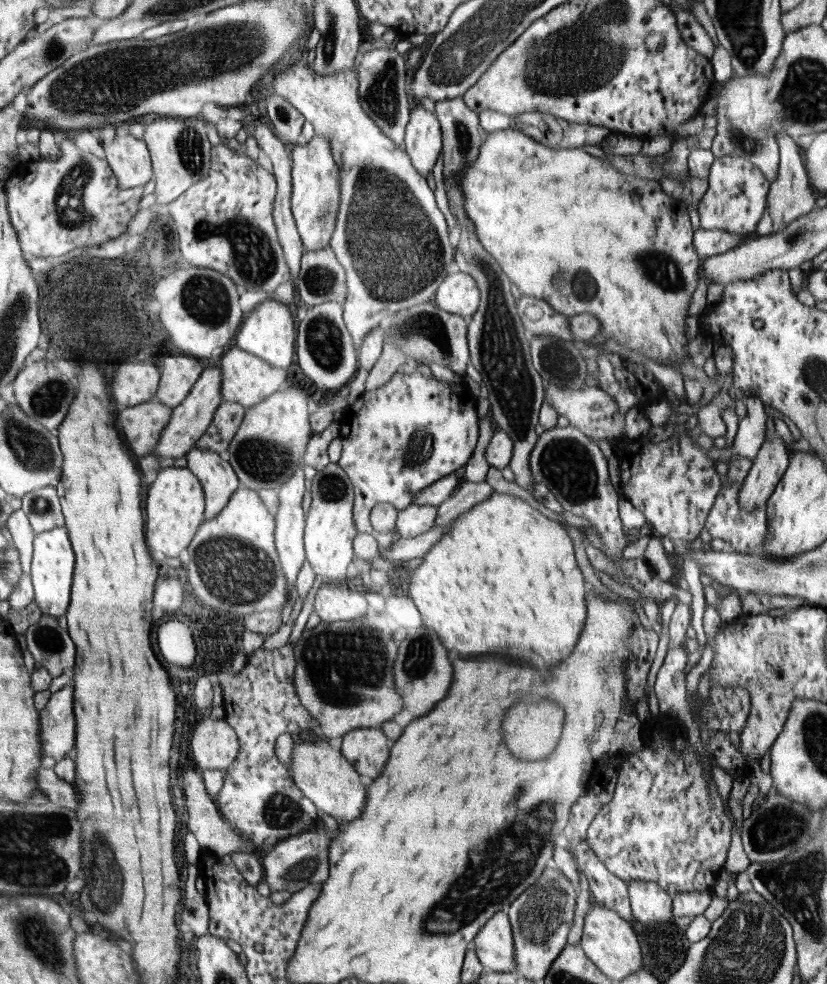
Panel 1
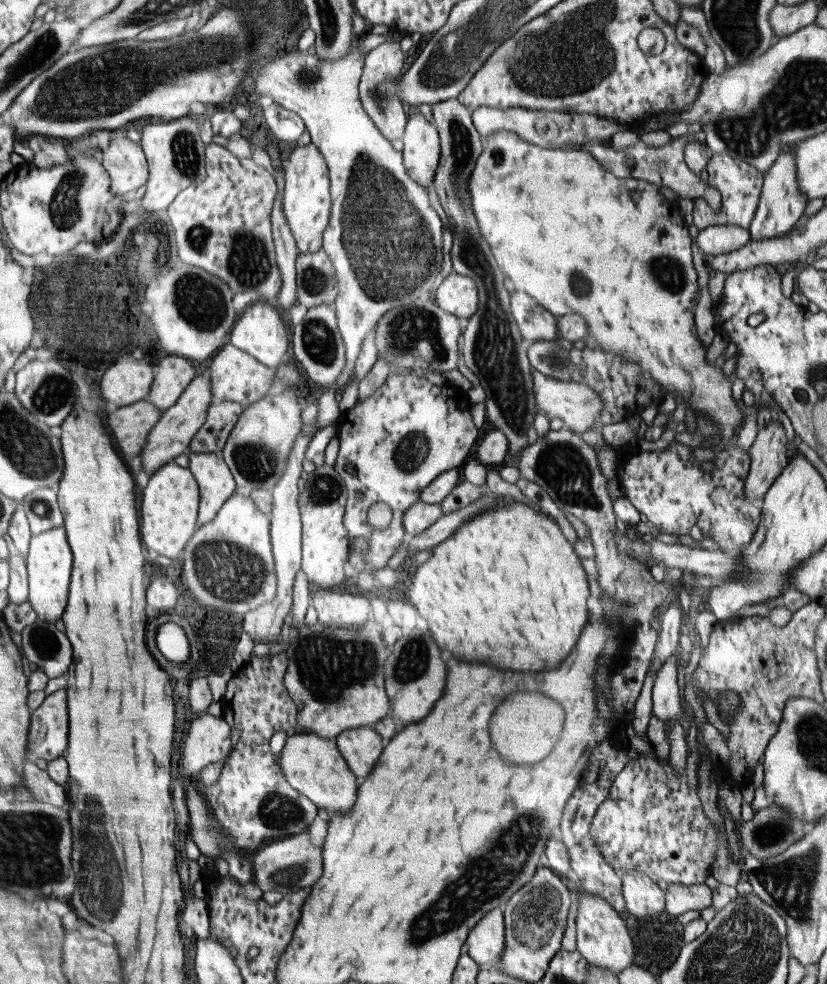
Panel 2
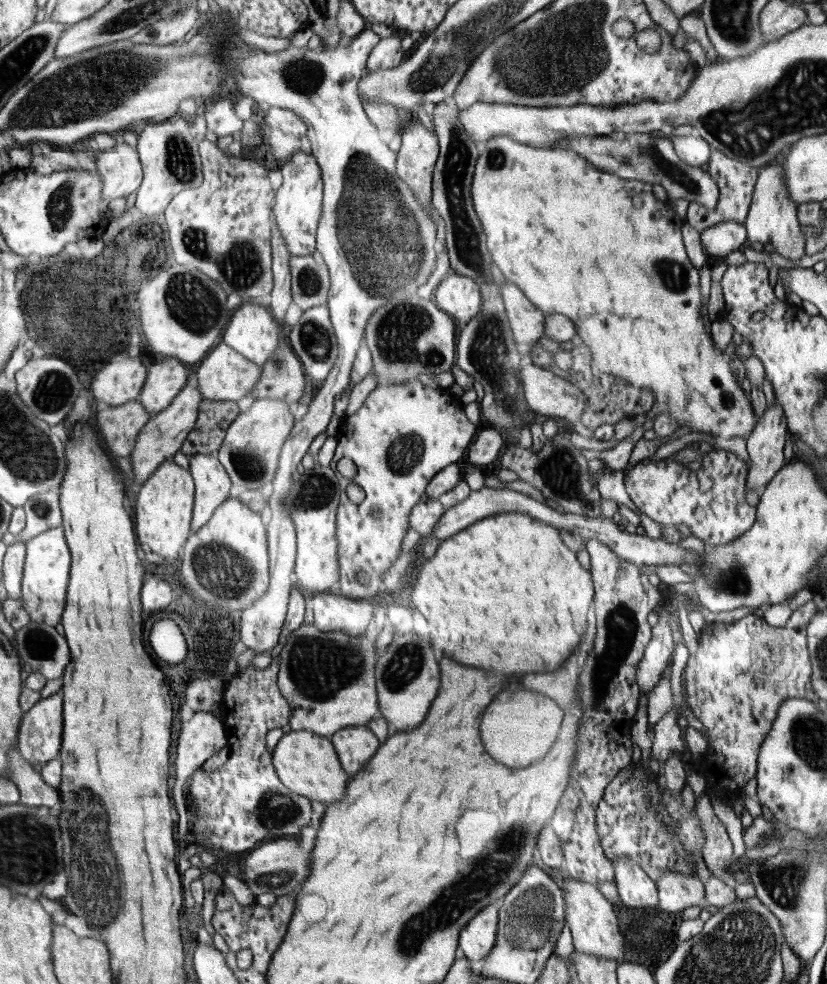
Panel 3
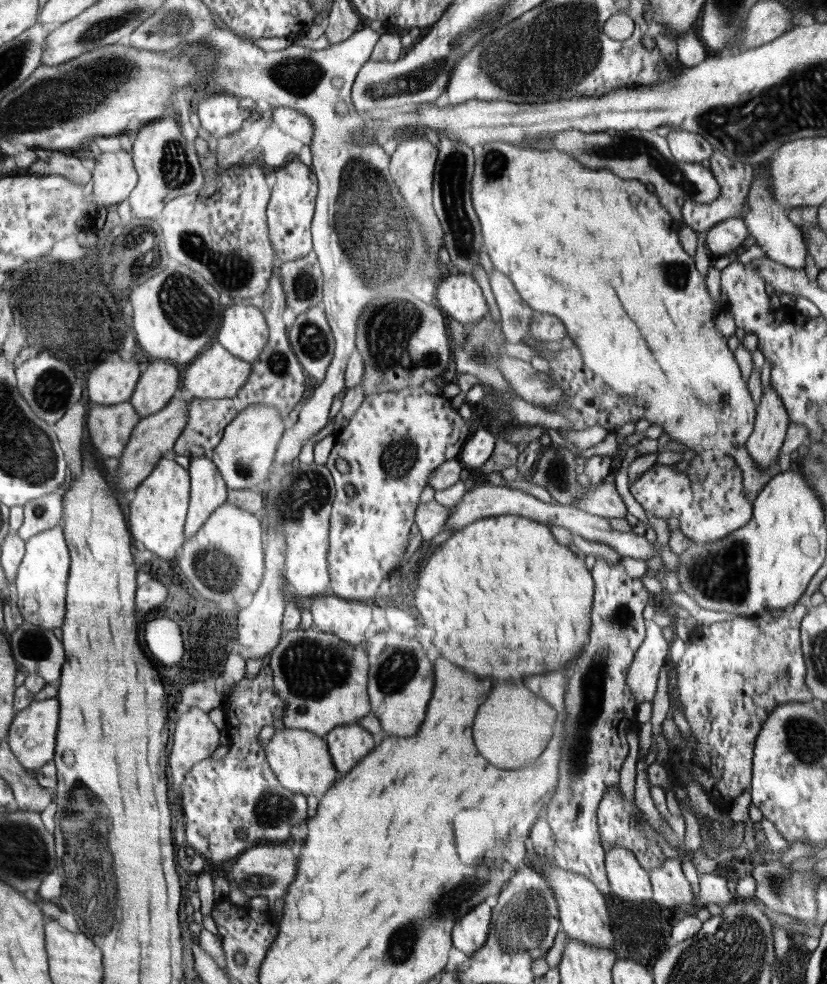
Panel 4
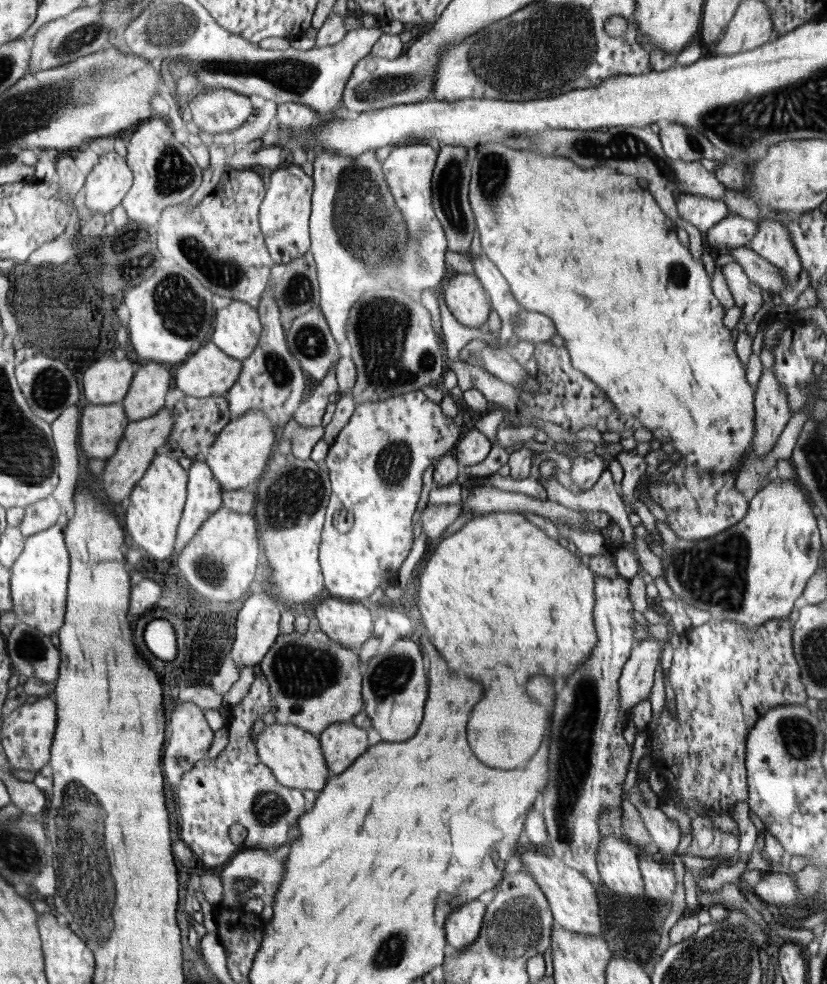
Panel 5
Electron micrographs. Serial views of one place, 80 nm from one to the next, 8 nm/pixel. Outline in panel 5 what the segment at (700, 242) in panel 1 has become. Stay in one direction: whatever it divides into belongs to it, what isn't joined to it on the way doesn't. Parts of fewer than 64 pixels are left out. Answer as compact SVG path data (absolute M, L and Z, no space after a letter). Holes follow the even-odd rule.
M730 213L704 234L708 246L738 248L747 245L756 234L756 221Z

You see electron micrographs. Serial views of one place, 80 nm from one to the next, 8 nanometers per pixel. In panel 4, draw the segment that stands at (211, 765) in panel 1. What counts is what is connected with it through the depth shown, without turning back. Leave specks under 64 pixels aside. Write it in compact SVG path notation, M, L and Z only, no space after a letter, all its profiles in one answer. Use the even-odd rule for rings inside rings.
M195 706L184 714L178 714L172 755L168 759L176 788L184 783L187 773L218 749L220 731L208 713Z

